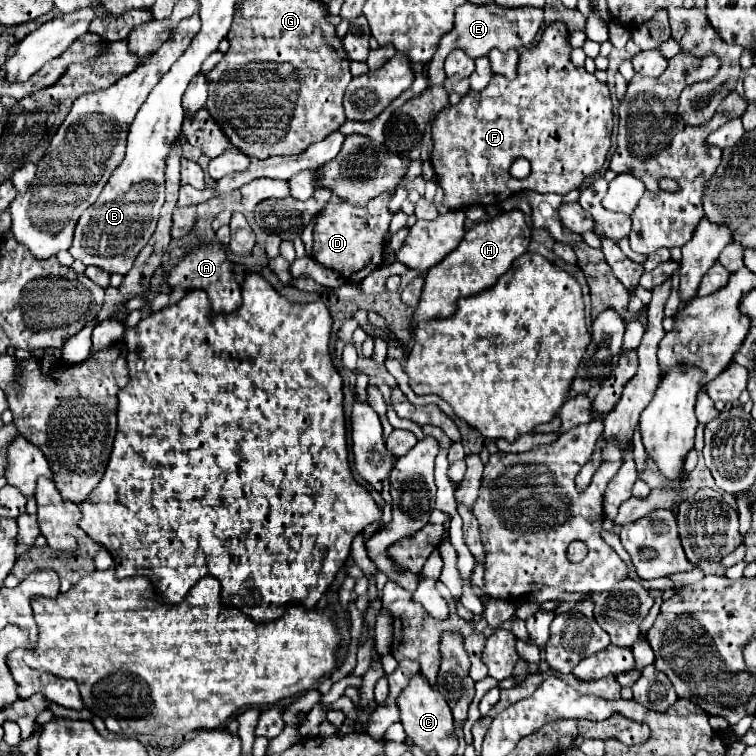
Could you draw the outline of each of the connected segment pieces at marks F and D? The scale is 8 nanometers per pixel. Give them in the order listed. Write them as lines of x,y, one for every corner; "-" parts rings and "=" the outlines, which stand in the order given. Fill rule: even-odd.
552,23
534,49
520,53
520,69
514,81
494,75
478,99
462,99
458,105
448,105
438,113
432,125
432,165
436,181
444,189
444,205
448,209
462,209
470,205
498,205
518,191
558,193
566,195
594,177
606,163
612,133
612,101
606,83
600,83
584,69
576,69
570,61
568,29
562,23
-
516,157
530,161
530,181
514,179
510,165
=
382,193
380,197
372,199
366,207
352,207
346,203
338,203
338,205
328,203
314,223
312,257
320,265
338,271
348,283
364,281
382,263
384,235
388,233
390,219
392,219
386,207
390,199
392,199
390,193
-
340,219
344,221
340,223

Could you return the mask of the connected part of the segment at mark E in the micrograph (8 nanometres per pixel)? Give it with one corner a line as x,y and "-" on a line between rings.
472,3
460,5
456,9
456,23
454,29
442,37
438,51
434,53
434,57
428,63
428,79
432,85
442,85
444,81
444,71
442,71
442,63
446,59
446,55
452,49
464,49
466,55
470,57
482,57
488,55
492,49
500,49
500,51
508,51
508,49
524,49
526,45
530,45
536,37
536,33
540,31
542,25
542,17
544,11
542,9
534,9
534,7
520,7
520,9
500,9
498,5
482,5
476,7

